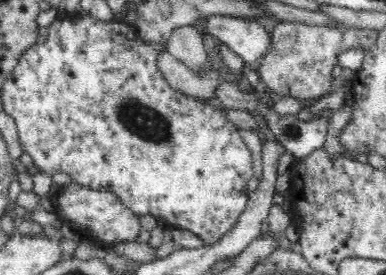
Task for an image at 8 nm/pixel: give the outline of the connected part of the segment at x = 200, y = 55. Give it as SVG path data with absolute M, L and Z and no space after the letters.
M192 25L174 28L167 41L168 52L194 73L201 73L207 56L198 30Z

